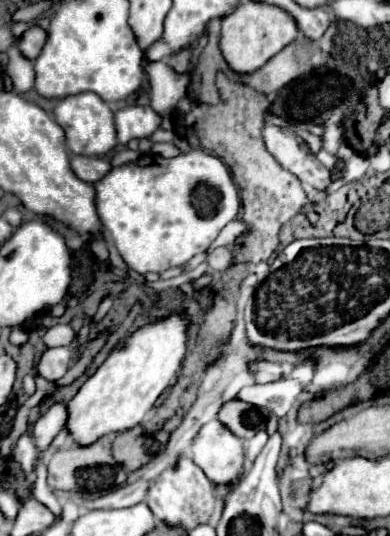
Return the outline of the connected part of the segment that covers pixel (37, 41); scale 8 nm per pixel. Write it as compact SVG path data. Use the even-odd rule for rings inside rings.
M38 26L28 28L22 38L16 42L18 50L22 52L22 56L26 56L28 60L34 60L40 54L40 48L44 46L44 30Z

